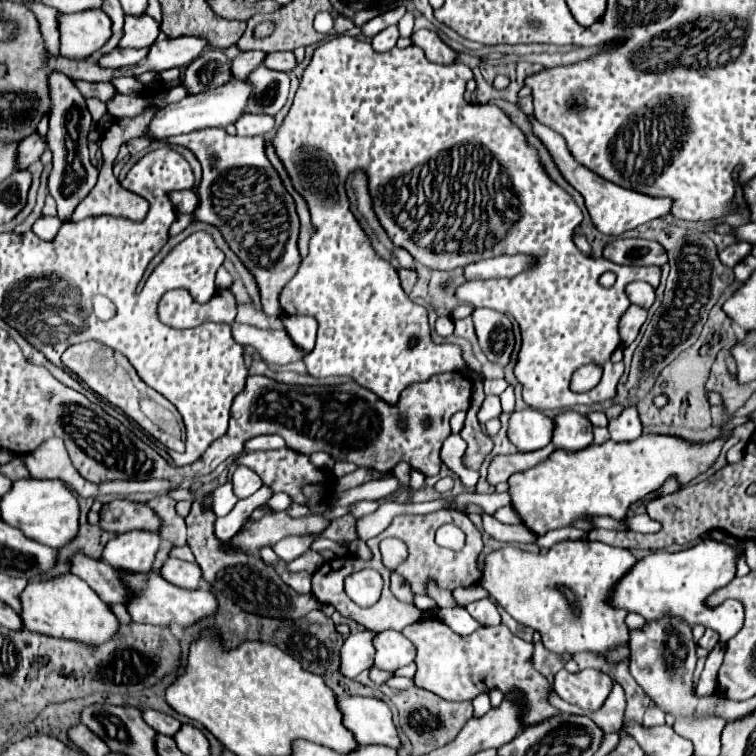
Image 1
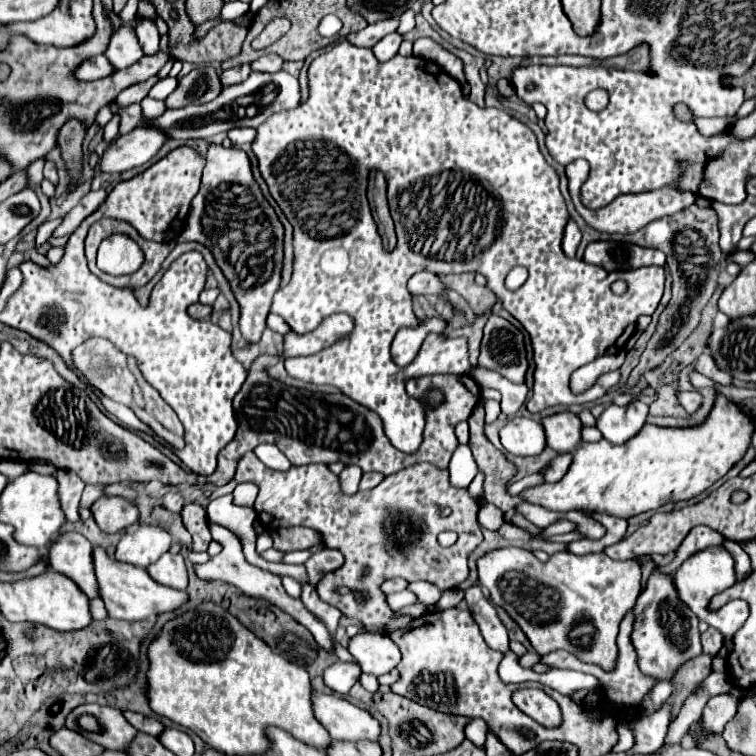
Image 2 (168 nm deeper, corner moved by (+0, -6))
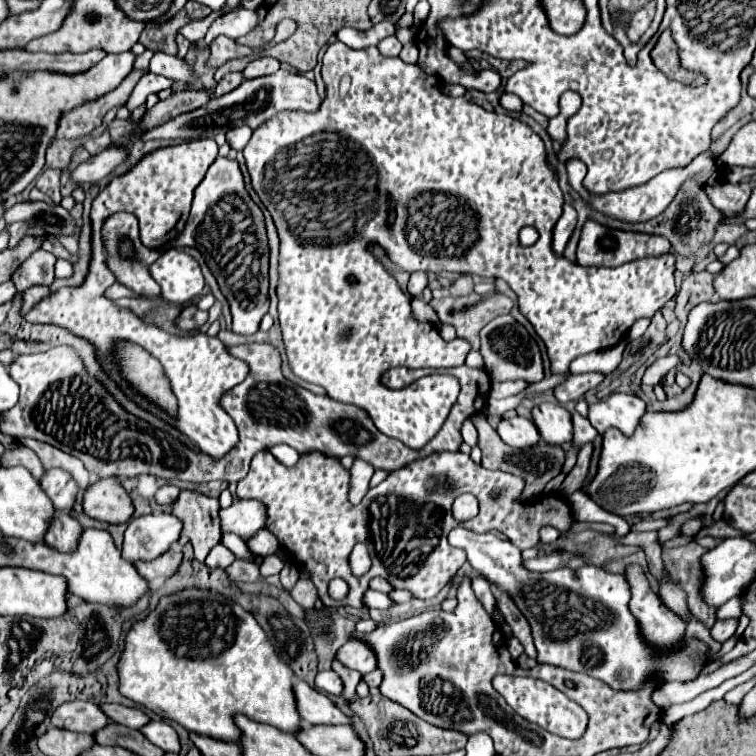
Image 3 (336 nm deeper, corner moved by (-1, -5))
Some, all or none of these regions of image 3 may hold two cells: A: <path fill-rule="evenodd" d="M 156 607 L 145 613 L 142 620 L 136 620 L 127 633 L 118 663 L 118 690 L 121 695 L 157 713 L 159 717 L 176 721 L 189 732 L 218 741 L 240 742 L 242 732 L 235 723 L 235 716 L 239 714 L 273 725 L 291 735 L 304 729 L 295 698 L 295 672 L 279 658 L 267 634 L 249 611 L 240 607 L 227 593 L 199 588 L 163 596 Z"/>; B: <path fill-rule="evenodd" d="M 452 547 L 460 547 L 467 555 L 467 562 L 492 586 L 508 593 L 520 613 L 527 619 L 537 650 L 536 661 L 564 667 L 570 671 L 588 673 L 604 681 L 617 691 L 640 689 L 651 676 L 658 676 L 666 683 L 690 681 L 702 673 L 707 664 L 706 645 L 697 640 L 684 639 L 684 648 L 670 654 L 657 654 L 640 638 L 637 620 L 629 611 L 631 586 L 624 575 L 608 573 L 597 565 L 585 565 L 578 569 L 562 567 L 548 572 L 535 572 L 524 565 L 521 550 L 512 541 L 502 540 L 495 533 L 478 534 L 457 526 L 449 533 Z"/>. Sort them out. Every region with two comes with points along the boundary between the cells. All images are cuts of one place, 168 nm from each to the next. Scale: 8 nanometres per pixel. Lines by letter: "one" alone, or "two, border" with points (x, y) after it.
A: one
B: one

